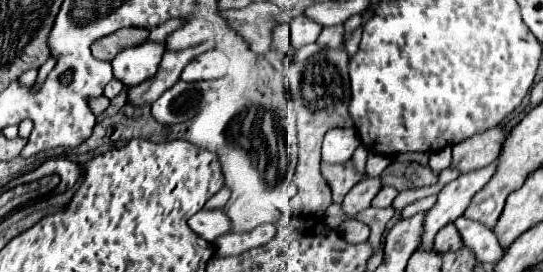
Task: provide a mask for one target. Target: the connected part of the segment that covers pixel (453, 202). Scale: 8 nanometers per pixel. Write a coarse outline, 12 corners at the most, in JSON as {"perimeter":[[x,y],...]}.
{"perimeter":[[496,162],[462,174],[424,212],[418,250],[434,250],[438,230],[464,214]]}

